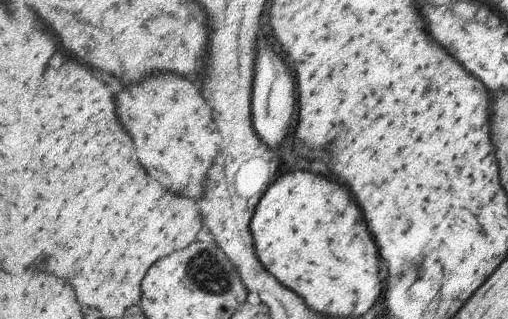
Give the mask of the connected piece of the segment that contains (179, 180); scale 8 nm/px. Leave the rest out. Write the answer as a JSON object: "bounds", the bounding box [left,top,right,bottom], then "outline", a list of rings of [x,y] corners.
{"bounds":[120,73,222,199],"outline":[[[174,73],[156,75],[142,85],[134,85],[120,93],[120,111],[128,131],[138,143],[140,159],[148,167],[150,175],[160,179],[178,195],[202,199],[208,191],[206,179],[220,155],[222,139],[212,107],[204,99],[202,89],[198,89],[198,85],[188,77]]]}

